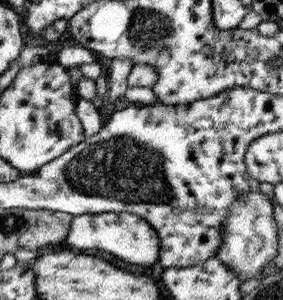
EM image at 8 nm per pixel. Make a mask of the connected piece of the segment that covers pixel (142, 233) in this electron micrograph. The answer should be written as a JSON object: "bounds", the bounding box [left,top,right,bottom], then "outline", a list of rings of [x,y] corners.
{"bounds":[66,211,162,267],"outline":[[[125,211],[75,216],[71,229],[68,231],[66,243],[81,252],[88,249],[100,249],[104,253],[110,253],[132,265],[142,265],[142,267],[154,265],[162,251],[162,239],[155,227],[150,226],[144,218]]]}

